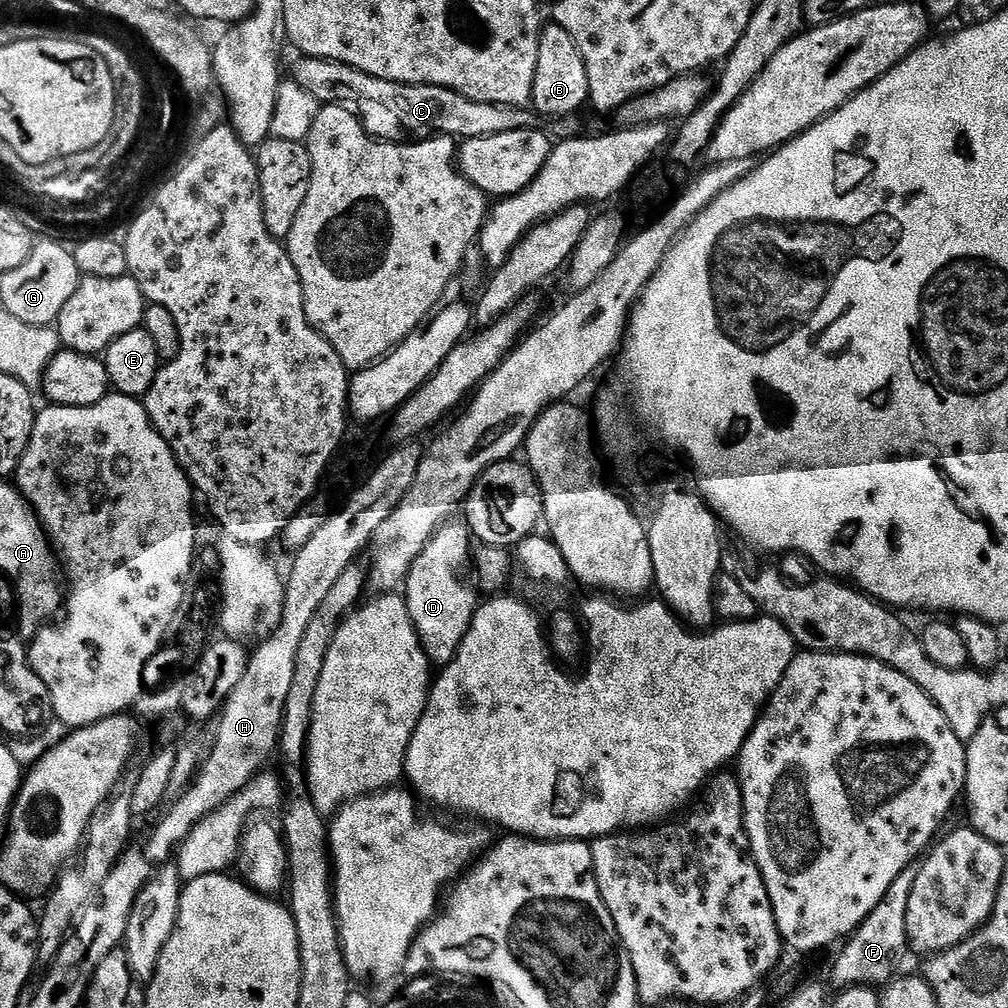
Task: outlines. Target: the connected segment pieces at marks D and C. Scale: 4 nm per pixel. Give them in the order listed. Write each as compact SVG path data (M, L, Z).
M463 523L444 524L430 538L422 554L418 554L402 585L402 595L410 622L425 654L436 666L448 664L456 657L462 638L466 638L466 630L470 630L470 622L476 616L477 589L463 580L464 567L467 564L469 567L473 548L473 537Z
M305 55L299 59L294 83L306 94L313 96L321 106L341 104L343 108L352 109L360 117L365 132L381 142L400 142L405 138L429 136L451 136L466 141L506 134L510 130L527 128L533 123L533 113L524 108L474 102L454 90L433 84L399 84L374 78L362 70L339 64L336 60Z

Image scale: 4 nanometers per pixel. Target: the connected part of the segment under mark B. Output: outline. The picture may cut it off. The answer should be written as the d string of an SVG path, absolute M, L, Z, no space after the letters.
M549 23L541 27L531 107L544 116L572 116L583 104L589 103L589 90L590 82L586 78L586 66L582 62L582 56L578 54L578 48L573 44L573 39L557 24Z

